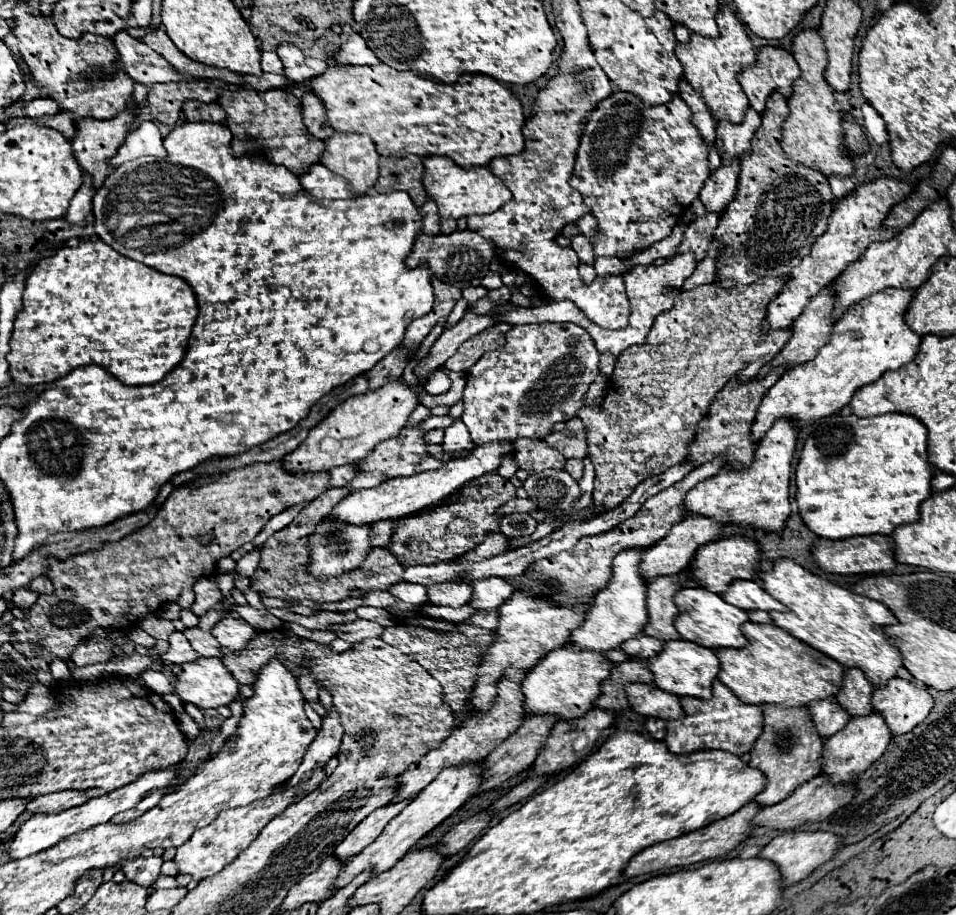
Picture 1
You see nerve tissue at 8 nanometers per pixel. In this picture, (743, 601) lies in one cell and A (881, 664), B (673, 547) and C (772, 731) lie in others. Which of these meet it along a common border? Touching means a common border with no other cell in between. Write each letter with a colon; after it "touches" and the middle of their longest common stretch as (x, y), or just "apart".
A: touches (776, 600)
B: apart
C: apart

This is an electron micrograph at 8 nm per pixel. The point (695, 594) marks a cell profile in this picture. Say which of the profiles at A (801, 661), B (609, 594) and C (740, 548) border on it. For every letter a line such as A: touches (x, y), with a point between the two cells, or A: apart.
A: touches (741, 646)
B: apart
C: touches (709, 590)

